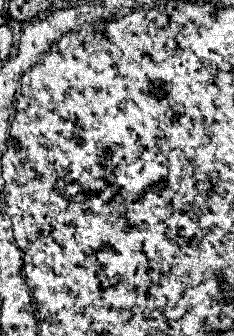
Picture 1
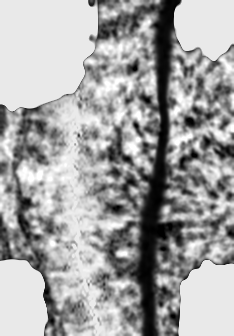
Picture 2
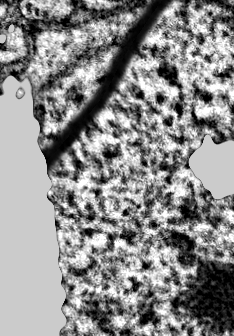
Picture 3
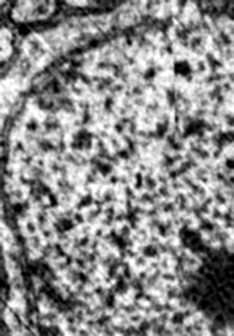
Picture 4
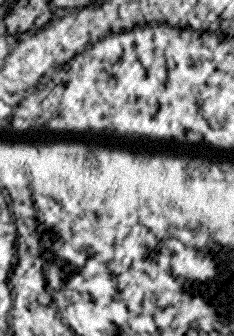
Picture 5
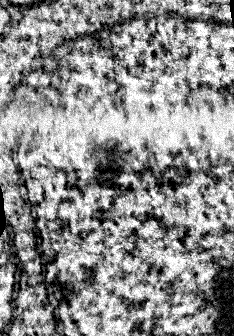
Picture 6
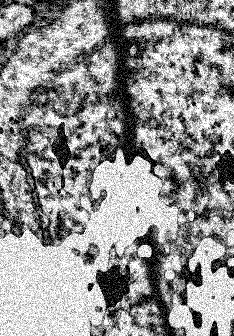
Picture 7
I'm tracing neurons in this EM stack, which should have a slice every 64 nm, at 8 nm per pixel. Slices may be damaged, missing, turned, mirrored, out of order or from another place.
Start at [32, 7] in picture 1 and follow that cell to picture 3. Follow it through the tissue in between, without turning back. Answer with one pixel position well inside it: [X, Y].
[45, 4]

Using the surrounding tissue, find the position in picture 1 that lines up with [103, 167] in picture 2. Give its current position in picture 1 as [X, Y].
[93, 172]

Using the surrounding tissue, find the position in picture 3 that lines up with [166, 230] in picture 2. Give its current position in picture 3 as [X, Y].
[180, 232]

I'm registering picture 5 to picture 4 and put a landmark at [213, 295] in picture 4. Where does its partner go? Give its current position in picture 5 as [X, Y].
[222, 290]

